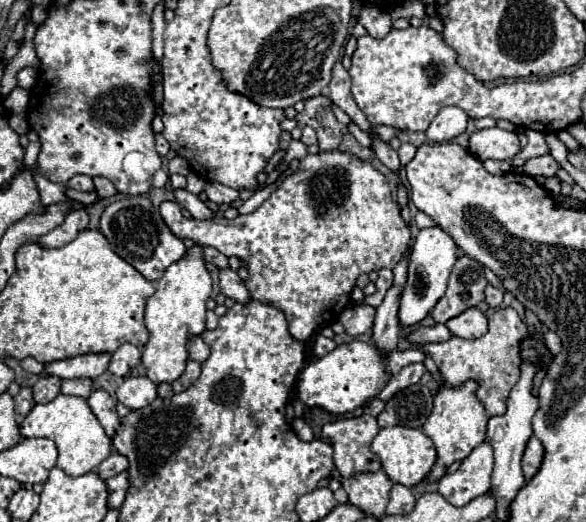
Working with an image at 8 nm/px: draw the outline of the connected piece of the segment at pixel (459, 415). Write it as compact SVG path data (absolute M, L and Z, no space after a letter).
M467 380L459 386L447 386L447 384L439 386L439 390L433 398L433 412L421 428L423 434L427 434L433 440L435 450L437 450L437 462L435 462L431 474L427 476L429 482L439 480L445 474L447 466L451 466L457 460L467 458L467 454L471 454L471 450L485 440L489 414L475 396L477 388L479 388L479 384L475 380Z

